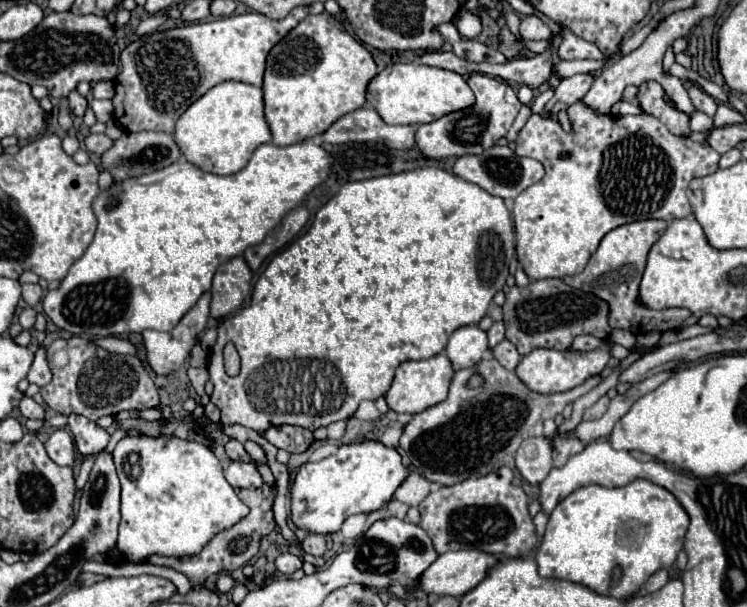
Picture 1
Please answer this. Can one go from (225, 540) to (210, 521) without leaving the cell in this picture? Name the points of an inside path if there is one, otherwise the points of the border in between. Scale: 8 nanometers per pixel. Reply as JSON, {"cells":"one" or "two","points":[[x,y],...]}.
{"cells":"two","points":[[169,557],[182,558],[197,555],[220,531],[229,529],[238,521],[244,519],[244,517],[247,517],[250,508],[238,497],[236,490]]}

